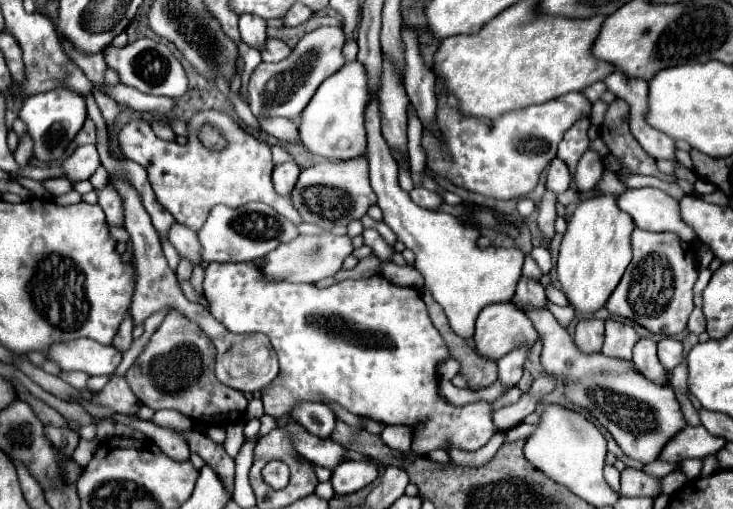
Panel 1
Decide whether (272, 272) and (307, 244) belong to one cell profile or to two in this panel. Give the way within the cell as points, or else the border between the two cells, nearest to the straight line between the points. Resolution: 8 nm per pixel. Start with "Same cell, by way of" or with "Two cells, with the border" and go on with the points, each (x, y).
Same cell, by way of (291, 260)

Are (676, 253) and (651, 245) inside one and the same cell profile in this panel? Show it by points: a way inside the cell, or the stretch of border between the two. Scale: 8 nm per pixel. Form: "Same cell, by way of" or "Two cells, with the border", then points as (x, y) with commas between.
Same cell, by way of (663, 248)

